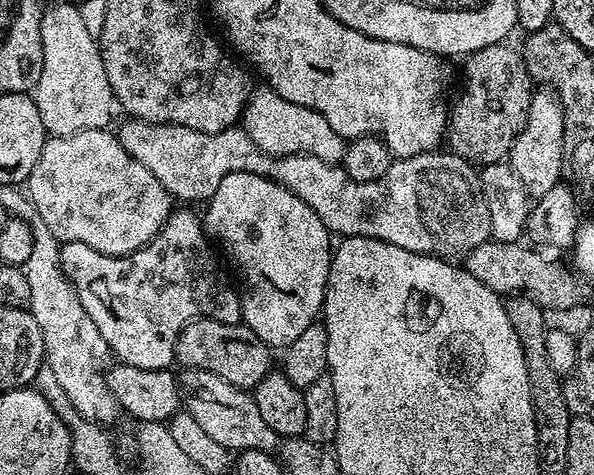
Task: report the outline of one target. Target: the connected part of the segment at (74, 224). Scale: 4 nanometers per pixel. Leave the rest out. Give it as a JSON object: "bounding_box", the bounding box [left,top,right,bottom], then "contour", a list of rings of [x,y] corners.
{"bounding_box":[26,128,174,256],"contour":[[[108,128],[82,130],[69,136],[54,136],[45,139],[42,154],[28,175],[26,195],[38,210],[42,222],[50,226],[50,234],[61,244],[70,242],[86,242],[94,250],[107,256],[129,256],[140,248],[145,248],[162,230],[168,217],[174,211],[174,198],[122,146],[119,135]]]}

